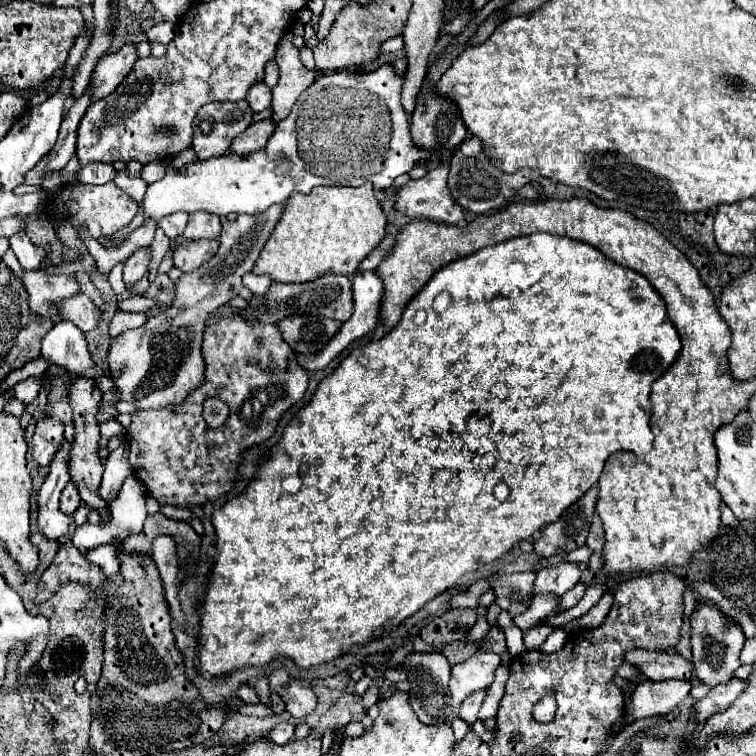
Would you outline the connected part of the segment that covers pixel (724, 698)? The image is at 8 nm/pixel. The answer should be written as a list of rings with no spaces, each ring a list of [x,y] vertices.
[[[734,677],[728,683],[720,683],[716,685],[704,699],[694,703],[694,719],[698,725],[704,725],[708,717],[712,717],[714,713],[722,713],[726,711],[744,691],[748,689],[746,681]]]

